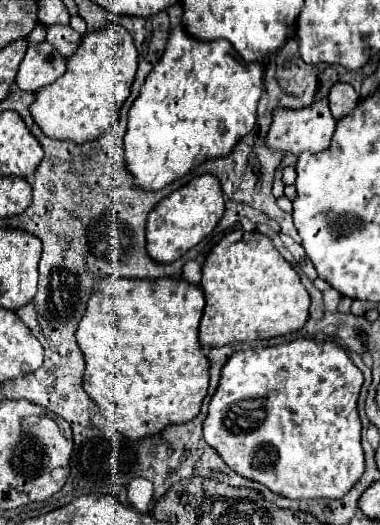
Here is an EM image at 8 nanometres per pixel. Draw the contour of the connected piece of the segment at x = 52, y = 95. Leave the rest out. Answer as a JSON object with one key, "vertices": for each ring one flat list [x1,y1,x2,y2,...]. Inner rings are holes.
{"vertices":[[113,24,103,30,91,32,91,34,83,36,79,50,67,60,65,74,59,80,55,80,55,84,49,84,47,88,41,88,35,94,35,102,31,104,31,116,33,116,35,124,49,138,71,140,75,144,85,144,89,140,95,140,111,126,119,108,127,100,127,96,131,92,131,84,135,80,135,72,137,72,137,48,133,44,131,34,123,26]]}

